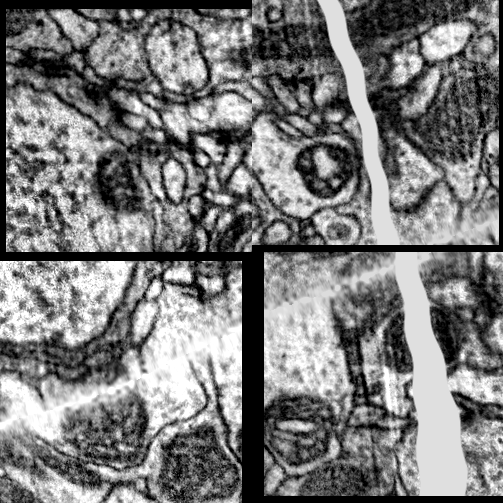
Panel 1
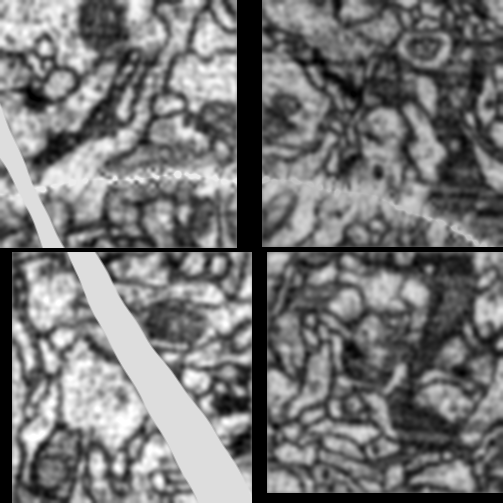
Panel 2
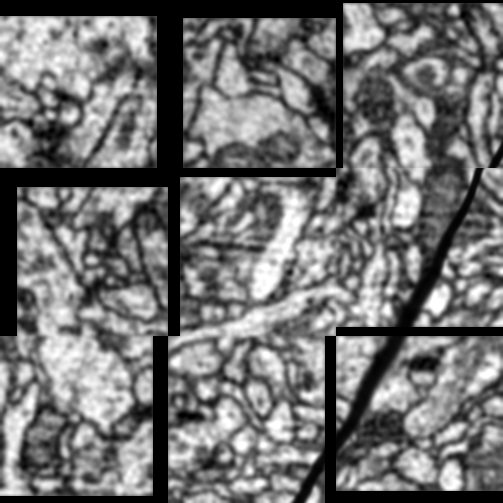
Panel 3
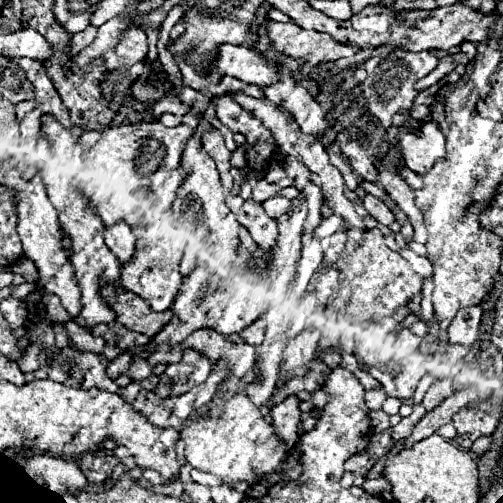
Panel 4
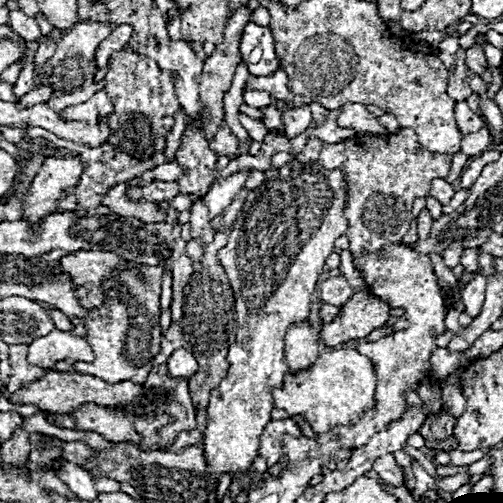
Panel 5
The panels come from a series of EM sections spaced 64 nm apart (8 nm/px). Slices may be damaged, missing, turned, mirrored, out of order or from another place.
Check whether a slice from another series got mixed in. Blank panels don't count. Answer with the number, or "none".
1

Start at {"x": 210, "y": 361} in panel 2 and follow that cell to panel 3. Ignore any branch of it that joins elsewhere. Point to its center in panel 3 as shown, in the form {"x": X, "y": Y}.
{"x": 202, "y": 360}

